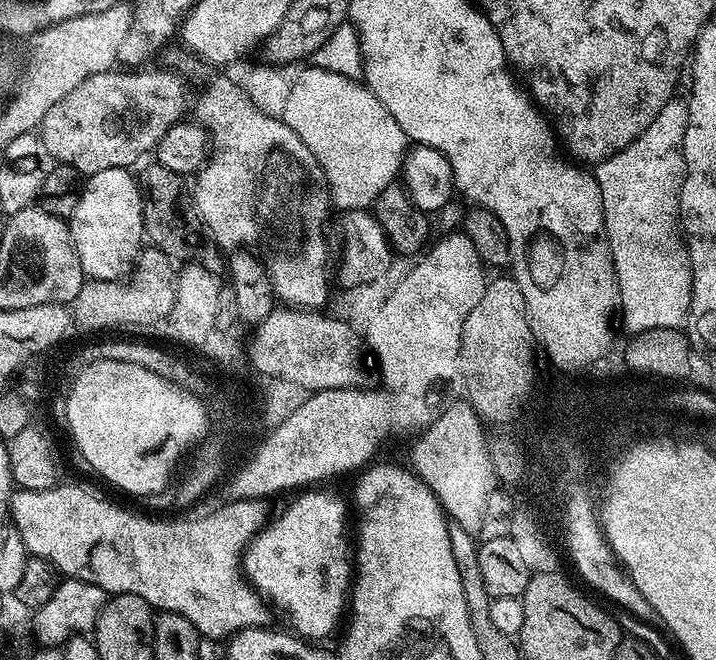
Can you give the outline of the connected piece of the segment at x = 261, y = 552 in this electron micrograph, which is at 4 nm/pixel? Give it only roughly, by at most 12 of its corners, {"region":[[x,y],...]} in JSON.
{"region":[[293,495],[247,541],[242,572],[308,642],[354,583],[348,508]]}

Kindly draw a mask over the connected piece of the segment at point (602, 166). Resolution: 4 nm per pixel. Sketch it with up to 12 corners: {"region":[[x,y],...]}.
{"region":[[688,105],[595,165],[629,333],[692,311]]}

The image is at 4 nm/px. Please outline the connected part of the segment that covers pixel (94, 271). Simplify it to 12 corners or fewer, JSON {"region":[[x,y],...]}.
{"region":[[127,168],[83,185],[70,227],[85,277],[123,281],[146,244]]}

